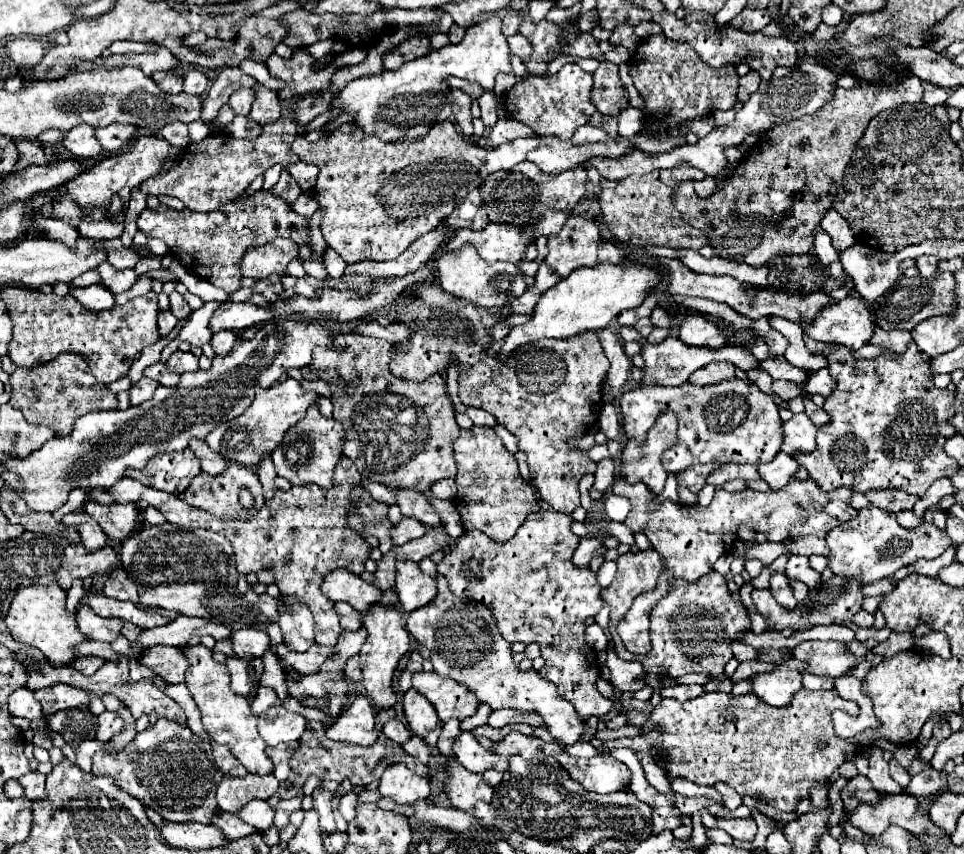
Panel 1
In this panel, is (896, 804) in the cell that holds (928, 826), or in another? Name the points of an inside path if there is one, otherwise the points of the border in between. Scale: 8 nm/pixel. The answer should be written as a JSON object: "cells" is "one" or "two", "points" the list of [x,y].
{"cells":"one","points":[[908,824]]}

